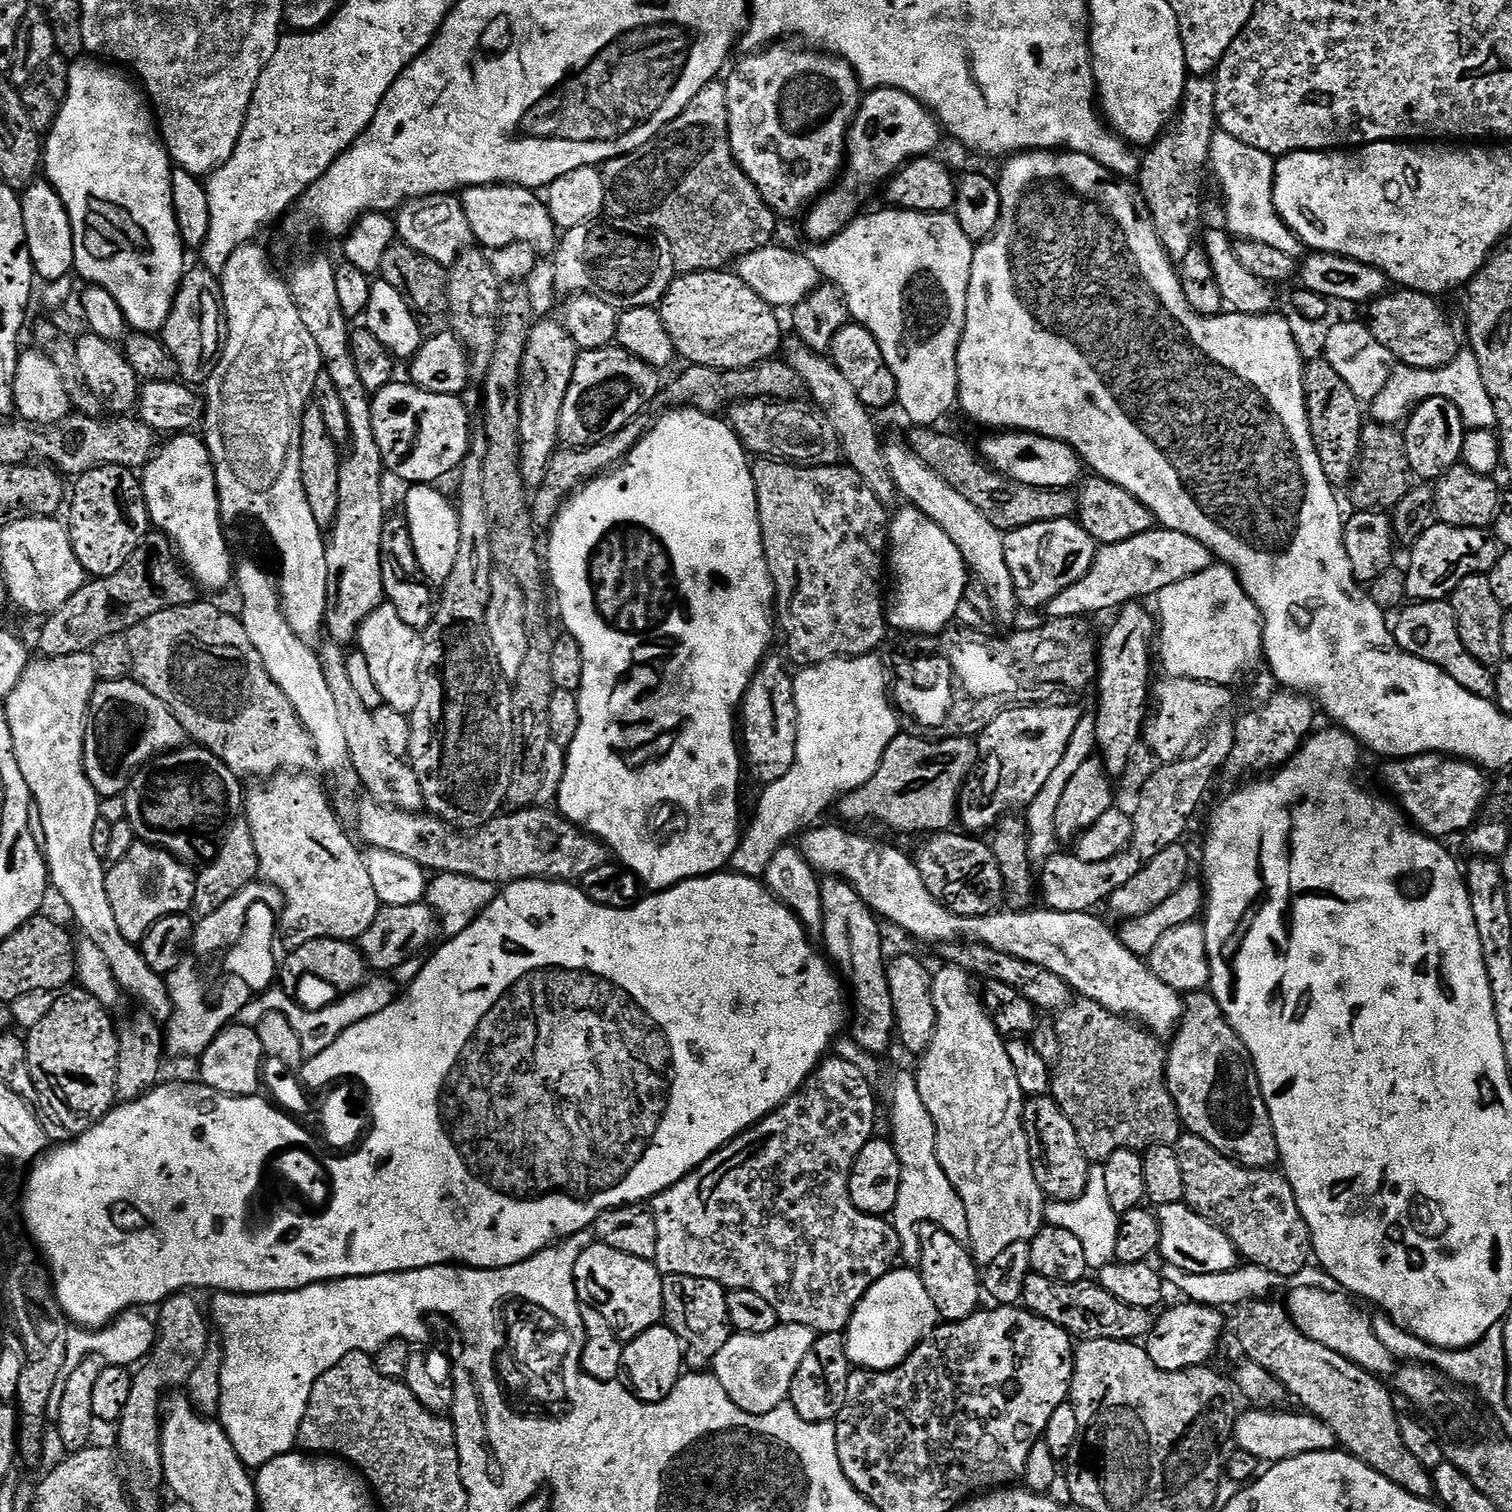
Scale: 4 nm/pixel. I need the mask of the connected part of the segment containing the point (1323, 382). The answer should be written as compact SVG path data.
M1323 358L1307 365L1304 373L1304 389L1308 403L1308 421L1312 431L1312 441L1316 443L1318 458L1322 462L1322 470L1326 478L1334 486L1347 485L1357 470L1360 458L1360 439L1366 425L1366 412L1362 409L1362 402L1342 382L1338 370L1330 366L1330 362Z

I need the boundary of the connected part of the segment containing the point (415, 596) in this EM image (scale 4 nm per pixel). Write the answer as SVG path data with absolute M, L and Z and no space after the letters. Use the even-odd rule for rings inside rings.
M392 514L385 519L382 526L382 586L387 603L398 610L398 618L406 622L415 632L423 633L434 622L438 603L437 589L422 574L418 566L418 554L414 554L414 542L410 538L410 526L407 519L400 514Z

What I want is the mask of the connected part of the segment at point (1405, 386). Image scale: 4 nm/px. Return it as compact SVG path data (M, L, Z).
M1471 350L1457 352L1454 359L1444 368L1393 367L1392 376L1386 382L1382 394L1378 394L1370 402L1370 416L1377 424L1396 426L1411 413L1417 404L1430 398L1452 400L1454 406L1458 406L1458 410L1464 415L1464 423L1469 429L1496 428L1494 402L1486 390L1486 382L1482 382L1482 370L1478 364L1478 358Z

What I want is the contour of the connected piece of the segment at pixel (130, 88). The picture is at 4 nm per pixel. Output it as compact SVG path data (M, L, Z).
M76 58L68 65L68 97L54 126L46 133L43 141L42 172L49 184L55 188L56 193L62 198L62 202L68 211L70 226L72 227L72 241L74 242L74 268L89 285L105 288L114 294L114 300L118 306L122 306L122 314L128 319L129 329L137 332L156 334L164 327L172 303L177 292L180 291L180 280L184 277L186 263L184 264L184 252L186 244L182 239L182 224L176 221L176 208L172 205L172 172L174 165L168 155L168 149L160 134L158 121L154 115L154 109L141 85L131 75L123 76L119 67L108 62L101 62L96 58Z

